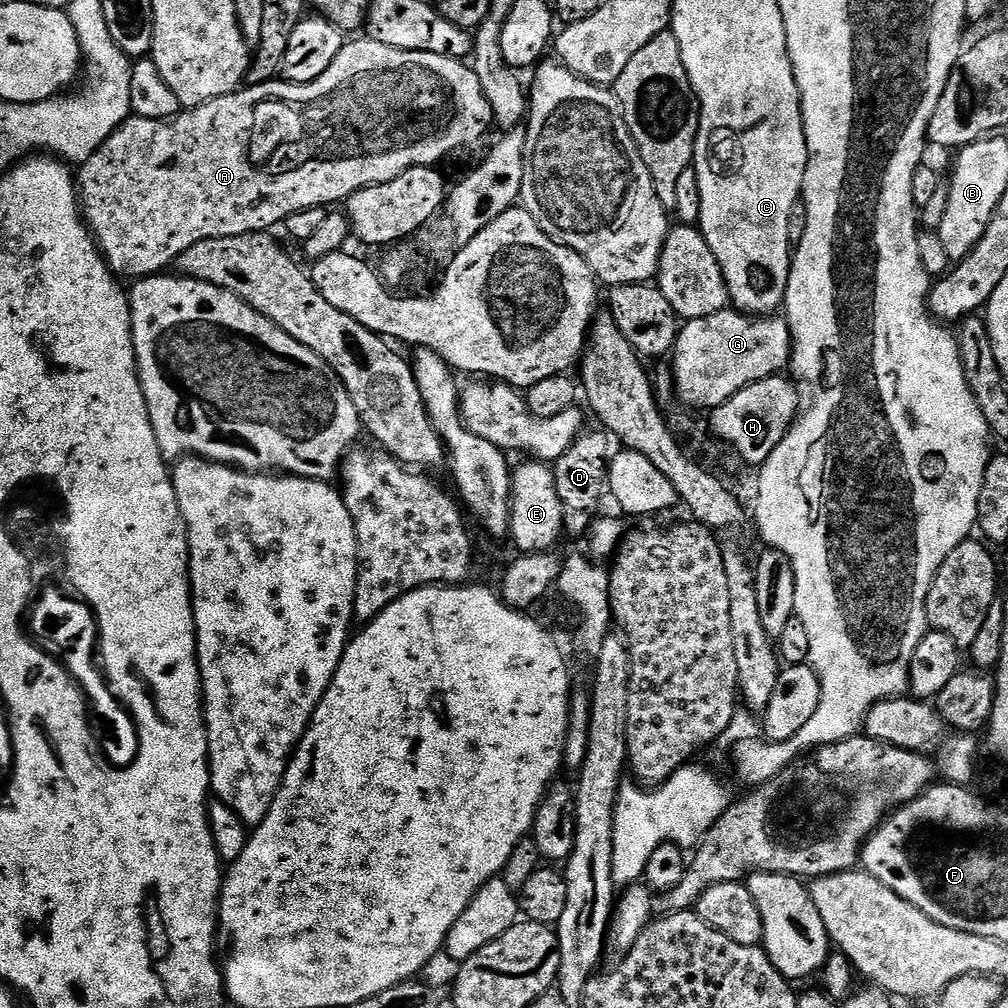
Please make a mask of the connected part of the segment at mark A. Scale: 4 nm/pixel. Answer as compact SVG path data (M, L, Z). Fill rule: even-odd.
M352 38L344 43L342 50L338 50L338 58L334 58L334 62L330 62L329 68L318 74L314 82L290 84L283 78L277 78L268 80L265 84L248 84L222 98L214 98L197 108L181 111L179 116L174 116L171 120L132 116L85 164L79 165L78 195L84 223L88 225L96 247L103 252L104 260L113 273L120 278L143 278L163 273L167 264L169 267L183 252L190 250L190 246L198 242L221 240L251 232L268 232L275 224L276 227L283 225L290 214L307 208L339 205L336 204L339 200L340 203L347 201L349 196L366 186L390 182L390 178L398 178L398 174L411 168L439 165L439 160L446 159L451 152L460 152L463 148L472 148L483 142L488 127L492 128L494 124L492 110L482 92L482 86L479 85L479 78L464 60L429 52L394 50L394 46L382 46L382 42L367 38L356 39L360 38Z

